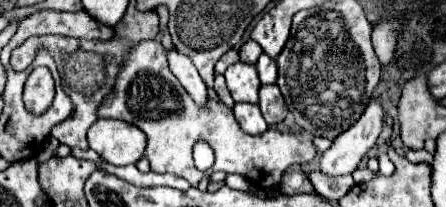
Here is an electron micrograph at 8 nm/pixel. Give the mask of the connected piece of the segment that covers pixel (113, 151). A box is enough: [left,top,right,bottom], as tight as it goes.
[89,118,145,166]

